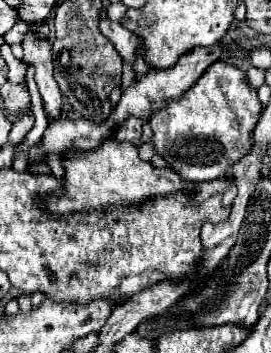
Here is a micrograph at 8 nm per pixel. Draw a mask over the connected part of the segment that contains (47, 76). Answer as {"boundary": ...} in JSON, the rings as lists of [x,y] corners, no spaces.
{"boundary":[[[27,32],[23,38],[23,62],[35,68],[35,82],[39,86],[45,112],[51,118],[61,114],[61,92],[53,78],[53,50],[47,40],[39,40],[37,32]]]}

